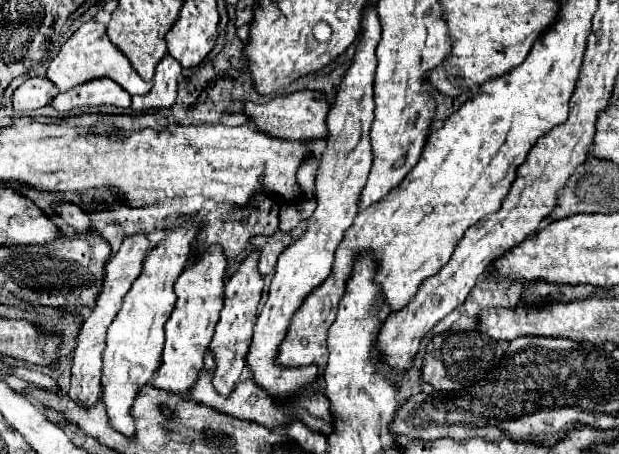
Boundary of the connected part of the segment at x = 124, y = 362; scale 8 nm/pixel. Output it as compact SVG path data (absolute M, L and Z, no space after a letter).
M169 217L165 221L165 227L169 231L167 239L159 241L145 257L143 271L133 283L131 291L123 299L123 307L117 313L115 321L107 329L107 347L103 351L103 395L101 401L107 409L109 423L115 431L123 433L125 437L135 437L135 421L131 417L131 407L141 391L143 385L147 385L155 371L161 365L161 353L165 343L163 327L169 319L169 315L175 309L177 295L173 291L173 285L177 277L187 267L195 235L199 233L197 225L189 225L183 217Z

